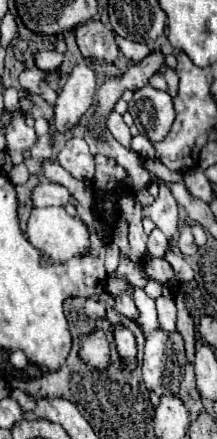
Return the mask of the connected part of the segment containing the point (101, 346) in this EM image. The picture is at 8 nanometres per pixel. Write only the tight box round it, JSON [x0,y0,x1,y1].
[80,332,110,368]

